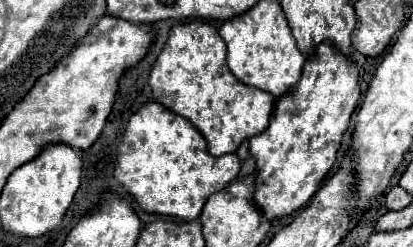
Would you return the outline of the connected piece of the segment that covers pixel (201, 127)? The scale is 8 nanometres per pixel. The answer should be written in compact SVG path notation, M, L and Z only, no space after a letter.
M200 19L182 23L182 25L176 25L170 29L166 45L152 67L150 87L152 87L154 101L162 103L166 109L172 109L174 113L192 121L192 125L206 137L208 151L214 157L220 157L226 153L236 153L238 145L244 139L262 133L268 127L268 121L270 121L270 115L274 109L274 101L276 101L270 93L266 93L258 87L250 87L250 85L238 81L230 73L230 69L226 65L226 43L222 41L222 37L214 25L200 21Z

